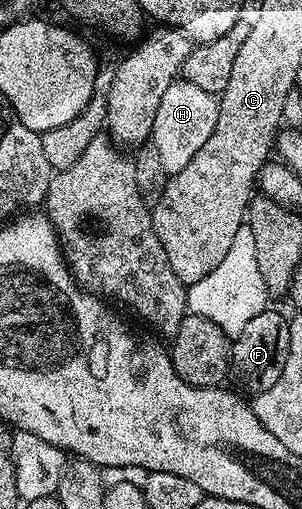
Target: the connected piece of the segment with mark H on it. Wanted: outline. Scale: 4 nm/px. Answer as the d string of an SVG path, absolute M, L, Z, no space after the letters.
M178 80L163 92L163 100L159 103L159 112L155 112L152 143L155 152L159 152L159 160L163 164L166 175L178 174L181 169L203 148L207 136L215 132L217 119L217 98L212 94L203 92L196 84Z

